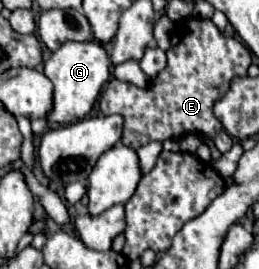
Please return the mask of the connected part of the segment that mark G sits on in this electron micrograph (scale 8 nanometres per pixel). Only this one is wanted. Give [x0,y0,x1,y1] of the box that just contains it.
[44,41,110,125]

